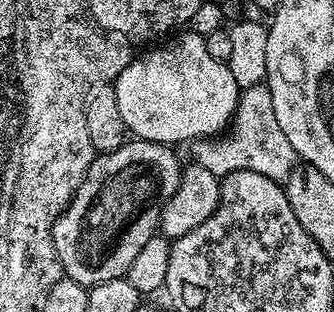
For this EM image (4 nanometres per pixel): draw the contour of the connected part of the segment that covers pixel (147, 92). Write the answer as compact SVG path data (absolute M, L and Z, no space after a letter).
M186 29L164 42L160 47L130 62L118 75L113 91L119 104L127 130L137 139L160 142L163 145L177 145L182 141L221 134L233 120L238 105L238 87L225 62L213 59L208 52L205 36Z

